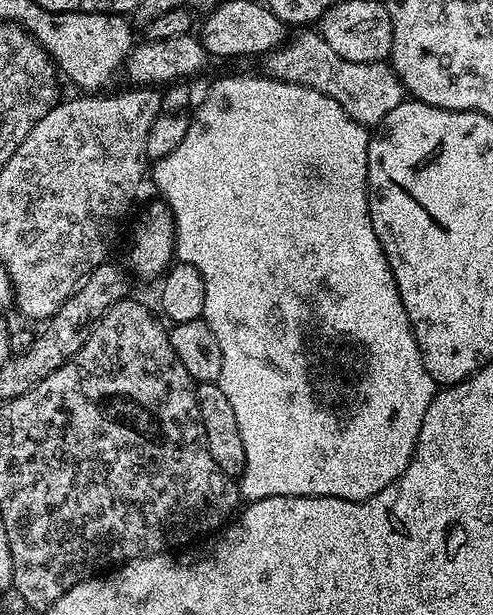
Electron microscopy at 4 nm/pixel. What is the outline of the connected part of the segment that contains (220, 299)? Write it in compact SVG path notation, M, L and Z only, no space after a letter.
M297 31L288 39L281 42L276 49L266 53L263 58L265 64L265 73L269 77L274 77L277 81L272 81L269 77L221 77L205 93L205 98L196 106L197 114L192 114L187 135L183 135L183 143L171 151L163 159L159 159L152 166L153 181L157 184L160 200L166 202L174 217L174 239L176 241L176 260L182 265L190 265L203 275L205 284L205 302L203 303L203 320L215 331L215 339L219 339L219 348L223 351L223 371L221 372L220 386L223 395L227 395L227 400L231 403L231 408L235 411L235 423L239 423L239 435L243 435L243 455L245 456L245 470L242 471L239 478L239 493L246 502L267 499L268 497L338 497L348 501L366 501L371 495L383 491L409 465L409 460L413 458L413 452L419 439L419 431L423 427L423 415L427 415L427 407L431 407L431 399L437 394L438 384L427 371L427 367L421 358L421 352L417 346L417 340L413 334L413 328L409 322L407 311L403 307L403 299L399 295L399 287L395 283L395 275L387 263L387 255L375 235L375 227L371 227L371 215L369 214L369 191L367 189L367 151L369 150L370 130L364 129L361 125L376 127L383 118L395 107L399 107L401 101L406 100L407 94L405 88L401 86L401 80L397 78L392 64L385 61L377 62L351 62L343 59L338 52L334 51L330 44L317 31Z

